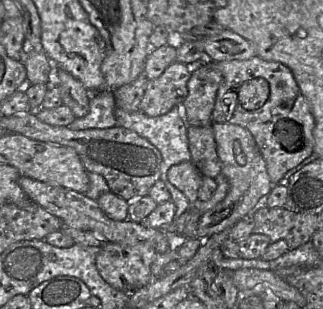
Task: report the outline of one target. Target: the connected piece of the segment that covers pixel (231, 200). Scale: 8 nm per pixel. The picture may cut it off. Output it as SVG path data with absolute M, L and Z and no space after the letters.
M211 123L221 162L221 173L227 178L229 190L221 202L200 216L195 237L209 236L230 229L249 213L253 213L274 186L267 174L265 161L251 133L239 125L231 123Z

